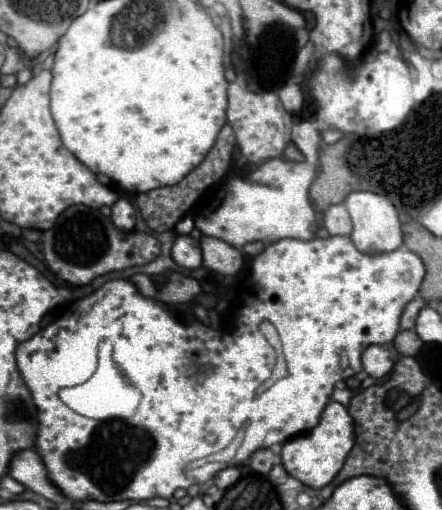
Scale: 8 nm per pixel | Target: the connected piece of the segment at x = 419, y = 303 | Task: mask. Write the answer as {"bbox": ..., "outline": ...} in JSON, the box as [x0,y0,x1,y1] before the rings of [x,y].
{"bbox":[401,299,425,329],"outline":[[[413,299],[413,301],[405,307],[405,311],[403,311],[403,315],[401,315],[401,329],[413,329],[413,327],[415,327],[415,319],[417,319],[417,315],[419,315],[419,311],[421,311],[423,305],[425,305],[423,299]]]}

